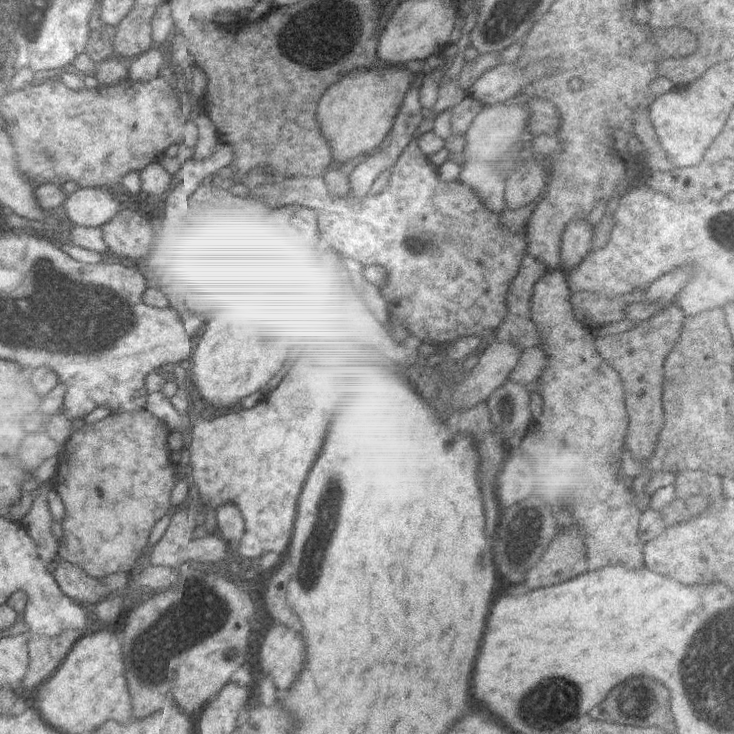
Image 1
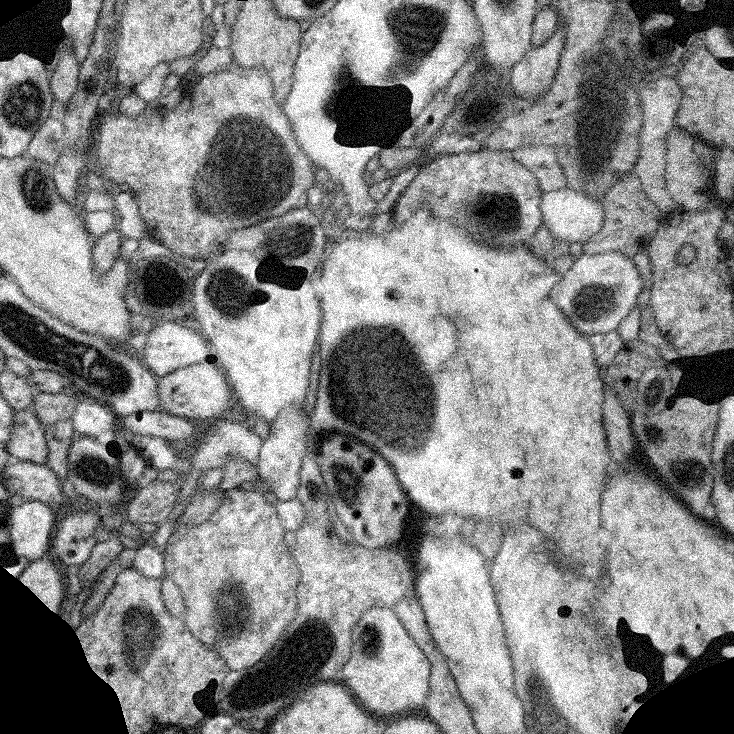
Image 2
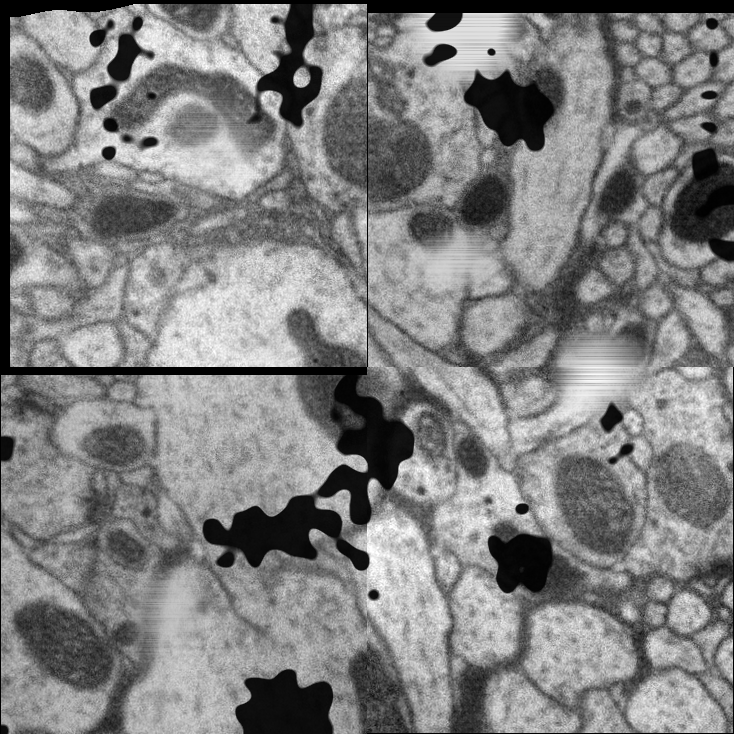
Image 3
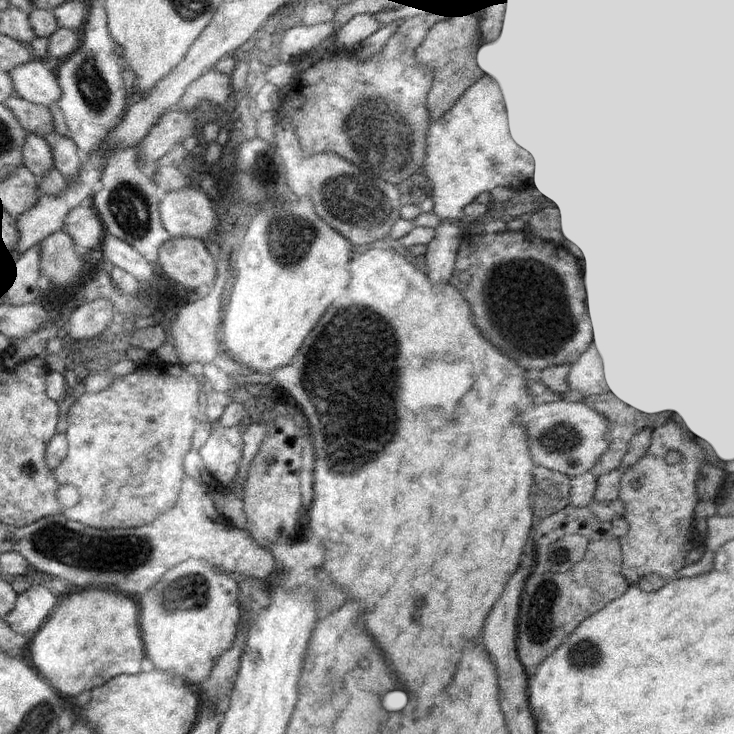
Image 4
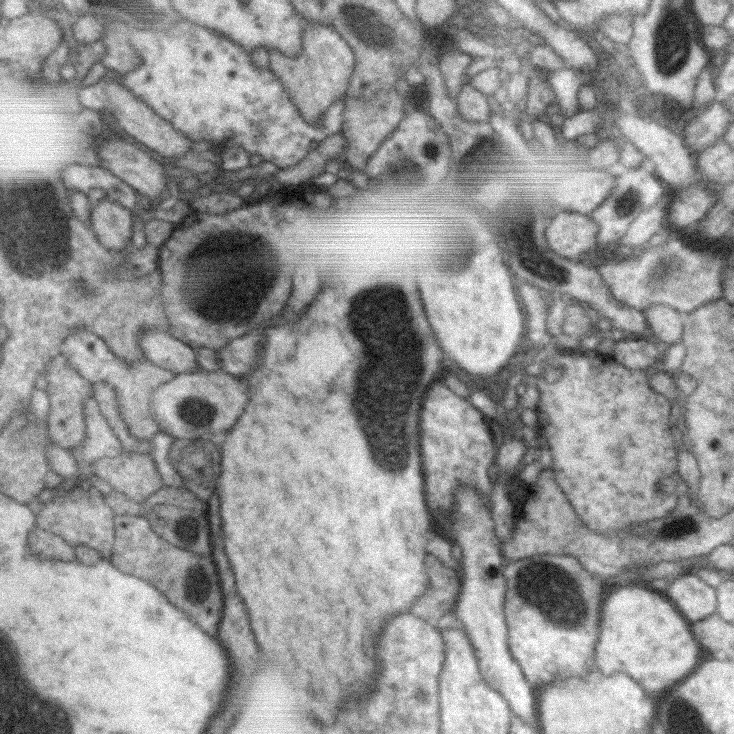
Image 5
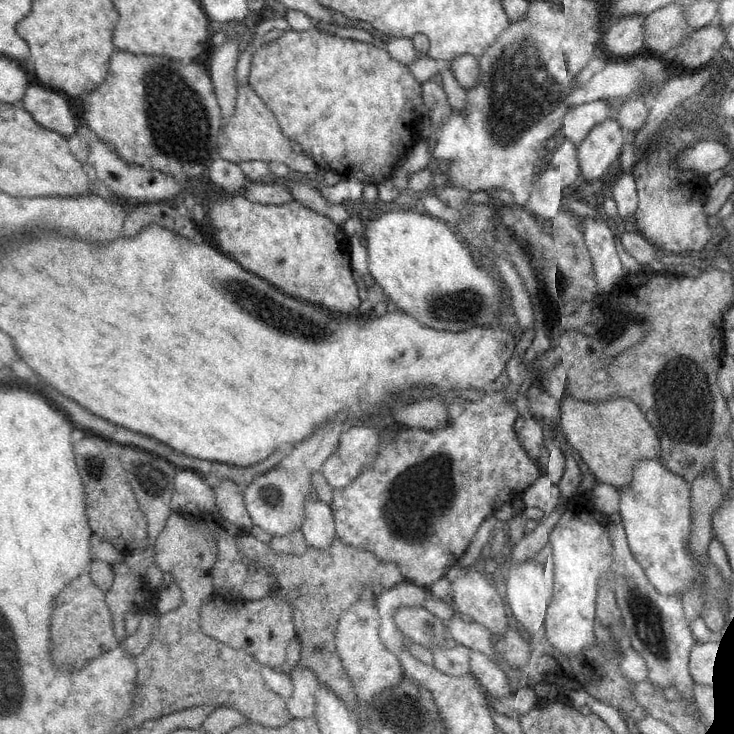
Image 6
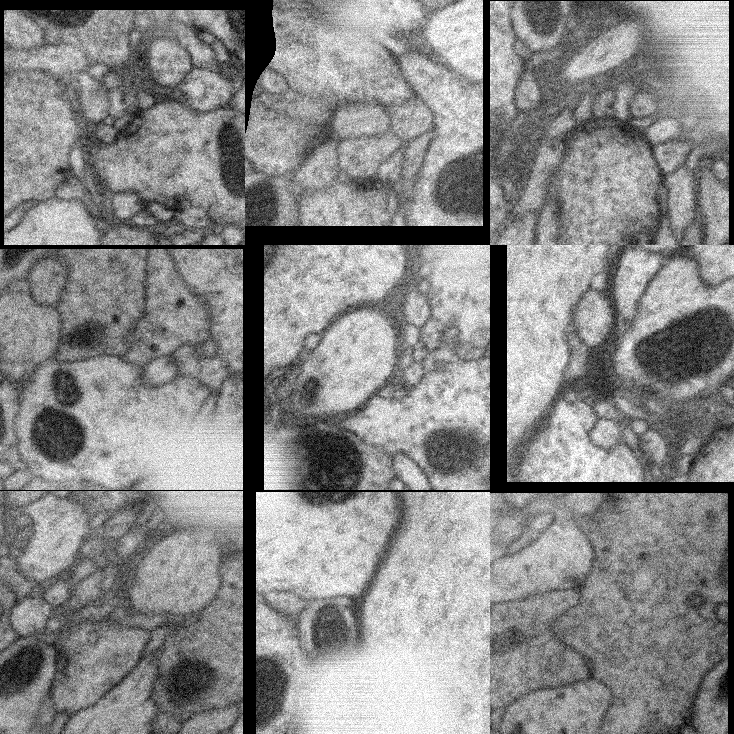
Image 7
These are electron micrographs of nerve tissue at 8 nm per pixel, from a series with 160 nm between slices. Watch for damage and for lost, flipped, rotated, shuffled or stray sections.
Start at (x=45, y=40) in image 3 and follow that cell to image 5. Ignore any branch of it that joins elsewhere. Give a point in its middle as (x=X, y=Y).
(x=137, y=119)

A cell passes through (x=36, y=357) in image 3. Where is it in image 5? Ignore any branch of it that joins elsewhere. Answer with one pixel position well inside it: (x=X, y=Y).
(x=87, y=354)

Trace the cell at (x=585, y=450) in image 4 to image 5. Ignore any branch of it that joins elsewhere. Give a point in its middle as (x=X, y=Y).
(x=198, y=406)

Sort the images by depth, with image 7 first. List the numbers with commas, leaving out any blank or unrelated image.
7, 1, 6, 5, 4, 2, 3

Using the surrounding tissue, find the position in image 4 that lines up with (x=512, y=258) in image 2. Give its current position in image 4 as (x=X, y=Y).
(x=537, y=356)

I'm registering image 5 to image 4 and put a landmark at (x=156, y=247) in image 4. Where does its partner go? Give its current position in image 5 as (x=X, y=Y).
(x=590, y=233)

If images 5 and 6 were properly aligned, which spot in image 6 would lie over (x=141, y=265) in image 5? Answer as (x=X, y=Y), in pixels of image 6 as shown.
(x=403, y=606)

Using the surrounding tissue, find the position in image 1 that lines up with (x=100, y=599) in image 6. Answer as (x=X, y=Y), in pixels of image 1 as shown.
(x=671, y=518)

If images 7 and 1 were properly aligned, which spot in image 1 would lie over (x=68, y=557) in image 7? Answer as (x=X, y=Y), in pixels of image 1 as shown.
(x=453, y=147)

